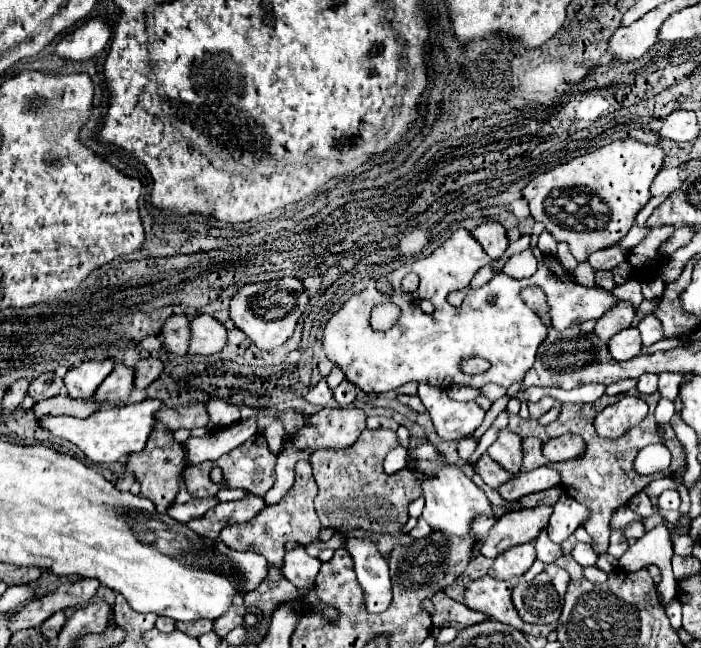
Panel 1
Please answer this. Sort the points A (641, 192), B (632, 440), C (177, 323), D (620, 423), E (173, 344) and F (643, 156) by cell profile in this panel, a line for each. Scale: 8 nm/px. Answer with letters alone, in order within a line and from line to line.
A F
B
C E
D

